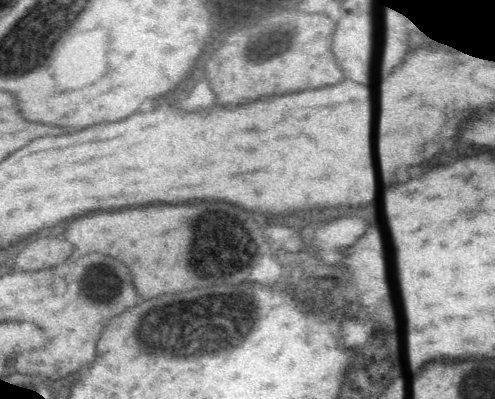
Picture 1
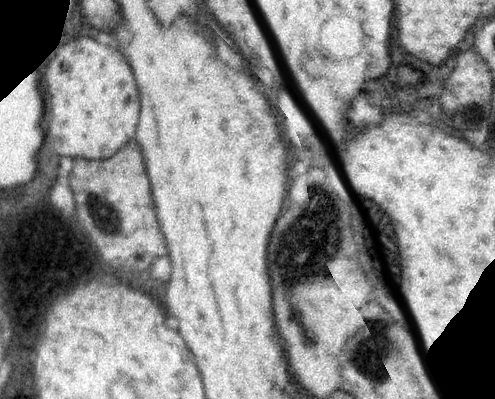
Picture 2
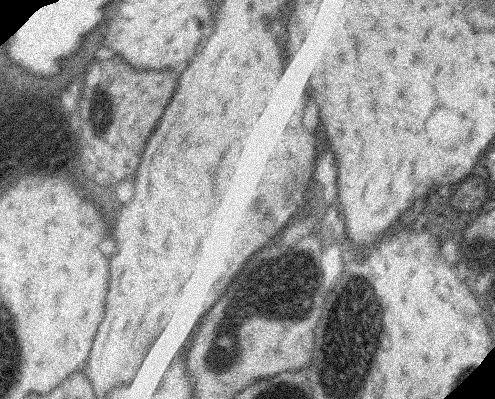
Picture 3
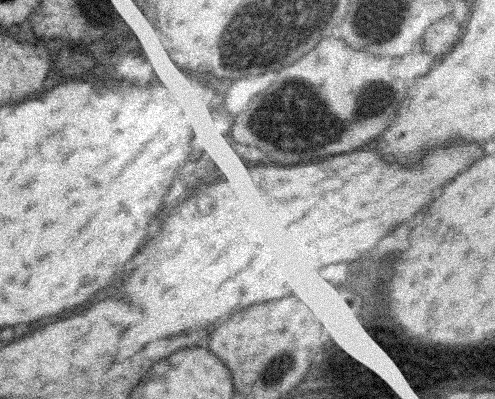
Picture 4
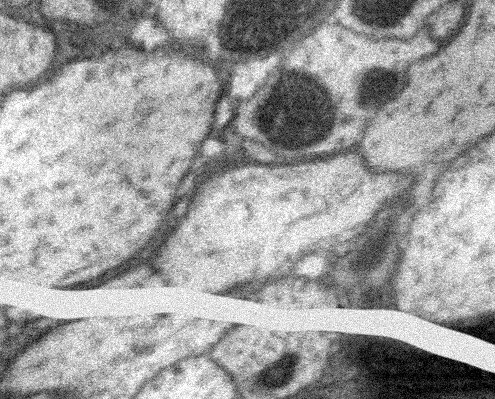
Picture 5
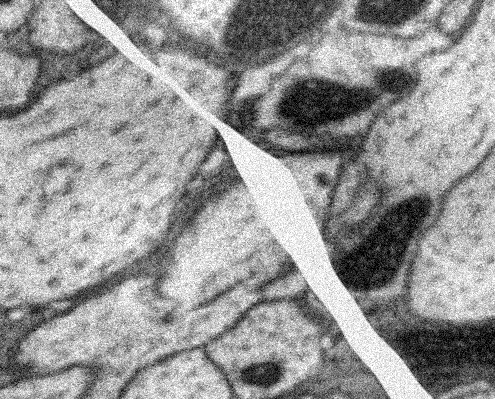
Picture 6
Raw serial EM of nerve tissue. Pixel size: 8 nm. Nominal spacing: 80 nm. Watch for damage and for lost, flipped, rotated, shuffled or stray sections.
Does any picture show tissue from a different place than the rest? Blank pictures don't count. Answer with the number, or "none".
none

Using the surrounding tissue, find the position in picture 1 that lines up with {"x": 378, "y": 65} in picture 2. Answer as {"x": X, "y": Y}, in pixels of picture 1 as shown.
{"x": 384, "y": 358}

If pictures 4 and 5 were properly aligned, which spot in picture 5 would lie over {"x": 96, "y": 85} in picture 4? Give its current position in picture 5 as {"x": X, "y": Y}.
{"x": 106, "y": 66}

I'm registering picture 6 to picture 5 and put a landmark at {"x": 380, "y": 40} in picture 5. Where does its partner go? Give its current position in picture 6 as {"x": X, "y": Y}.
{"x": 382, "y": 47}

